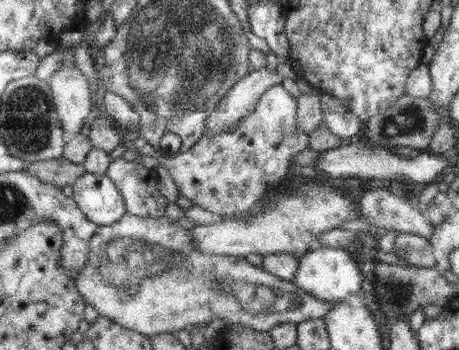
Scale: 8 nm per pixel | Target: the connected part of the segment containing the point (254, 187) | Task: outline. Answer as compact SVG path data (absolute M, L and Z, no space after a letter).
M277 84L277 86L273 86L273 88L269 88L264 92L264 95L261 97L261 100L257 103L255 112L250 114L247 118L244 118L236 128L233 130L225 130L224 132L218 132L218 134L207 134L207 137L203 136L195 145L194 149L189 150L185 153L175 153L175 154L168 154L167 152L163 151L162 149L157 149L153 144L149 143L147 140L139 137L135 139L133 142L127 142L127 146L129 149L136 151L138 155L148 155L149 157L154 157L155 159L159 160L159 164L163 167L166 167L170 176L173 178L173 181L176 183L178 192L180 195L186 196L193 202L193 204L197 206L201 206L202 208L209 210L211 212L217 213L221 215L223 218L228 217L235 217L239 219L247 219L251 215L255 215L256 208L259 206L259 202L263 202L263 200L273 200L283 196L290 187L285 187L285 185L289 185L291 183L295 183L298 181L302 181L305 178L300 178L297 175L294 175L291 172L289 166L291 166L291 162L293 162L293 157L299 152L303 152L303 150L311 150L309 147L309 135L307 133L301 133L300 128L298 128L297 124L297 113L298 113L298 101L295 97L291 96L285 88L281 84Z

